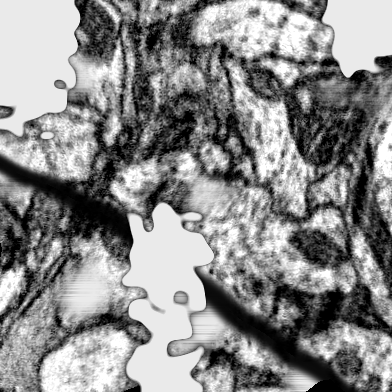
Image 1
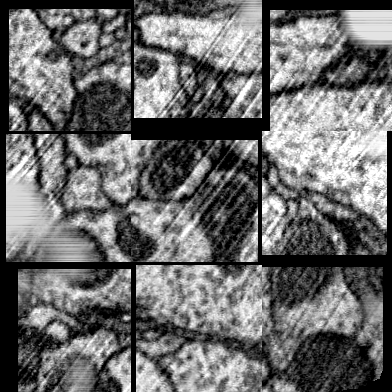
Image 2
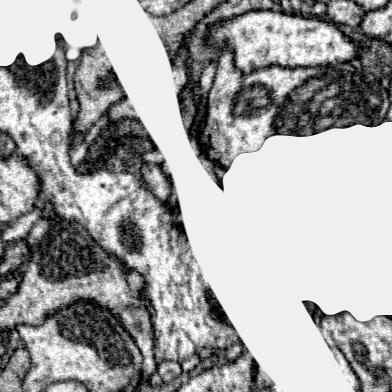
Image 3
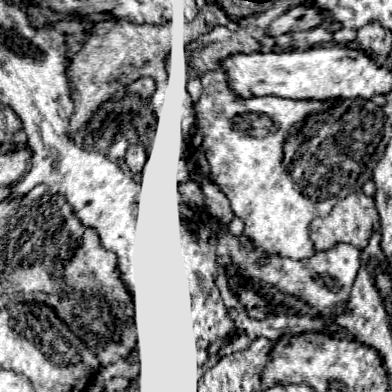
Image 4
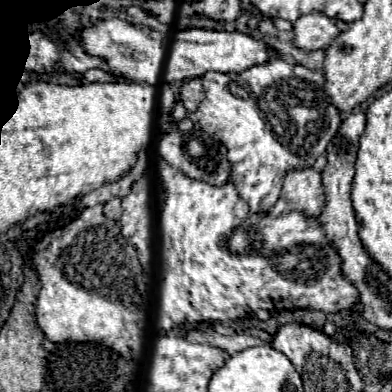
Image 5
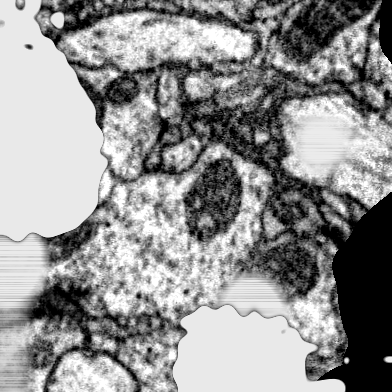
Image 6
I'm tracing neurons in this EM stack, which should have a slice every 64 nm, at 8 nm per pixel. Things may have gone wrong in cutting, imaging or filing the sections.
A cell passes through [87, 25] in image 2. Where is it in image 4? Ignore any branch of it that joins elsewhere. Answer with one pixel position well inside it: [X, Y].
[373, 38]

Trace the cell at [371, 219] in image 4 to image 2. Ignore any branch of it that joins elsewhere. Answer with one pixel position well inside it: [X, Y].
[82, 191]

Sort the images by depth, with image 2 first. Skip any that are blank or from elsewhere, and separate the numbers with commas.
2, 5, 6, 1, 3, 4

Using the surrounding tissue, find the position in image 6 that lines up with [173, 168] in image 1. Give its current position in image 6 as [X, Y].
[221, 156]

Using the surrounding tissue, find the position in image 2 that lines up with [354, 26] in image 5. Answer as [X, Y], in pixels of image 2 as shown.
[45, 33]

